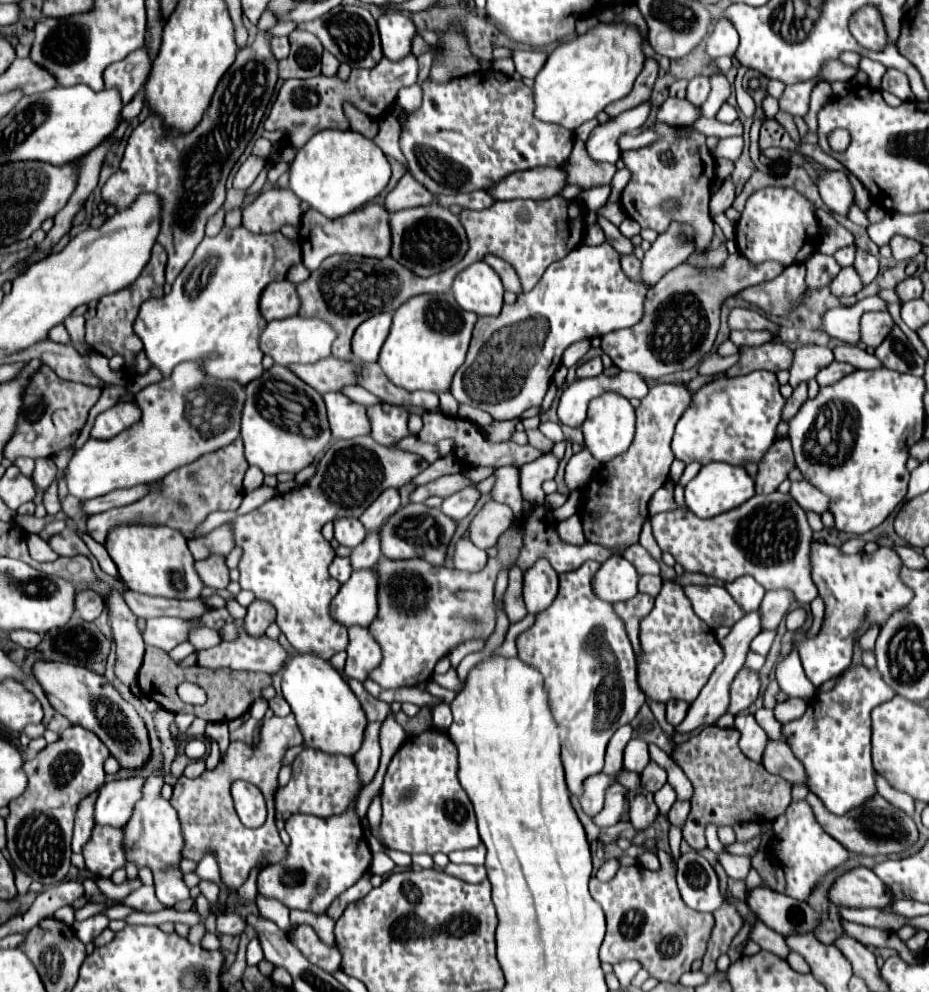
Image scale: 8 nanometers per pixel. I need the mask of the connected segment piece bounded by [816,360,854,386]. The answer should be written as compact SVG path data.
M834 360L830 366L826 366L818 372L816 380L818 380L820 386L830 386L830 384L838 382L840 378L844 378L846 374L852 374L852 370L854 370L854 366L848 366L846 362L836 362Z

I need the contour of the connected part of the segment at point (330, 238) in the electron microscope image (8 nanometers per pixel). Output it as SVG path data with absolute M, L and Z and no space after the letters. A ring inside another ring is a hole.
M366 204L360 210L354 210L336 220L324 218L318 210L308 210L302 218L300 226L300 246L304 256L304 266L312 272L316 270L324 258L332 254L350 254L350 256L366 256L366 258L386 258L390 250L390 212L384 210L382 204Z

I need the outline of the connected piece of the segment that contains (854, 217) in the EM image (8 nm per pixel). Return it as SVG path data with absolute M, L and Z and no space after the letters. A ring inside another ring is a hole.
M853 202L853 204L849 210L848 218L855 224L862 226L865 229L867 229L870 225L870 223L866 217L866 214L864 212L862 212L862 210L860 210L860 208L858 208L858 206L855 202Z

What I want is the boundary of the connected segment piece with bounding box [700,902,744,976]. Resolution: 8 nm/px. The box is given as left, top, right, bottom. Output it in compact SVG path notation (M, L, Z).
M724 902L724 906L714 912L714 918L716 918L716 926L712 930L712 938L710 938L706 956L702 960L702 968L700 968L700 972L708 974L708 976L716 972L716 960L718 960L718 956L728 952L728 946L730 946L732 938L744 926L744 920L734 910L734 906L730 906L728 902Z

